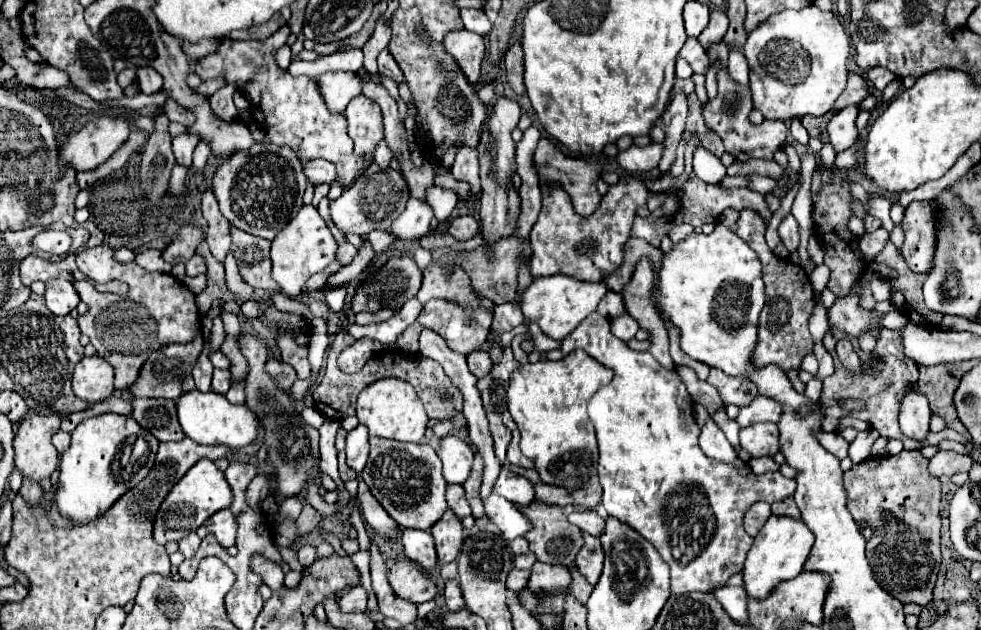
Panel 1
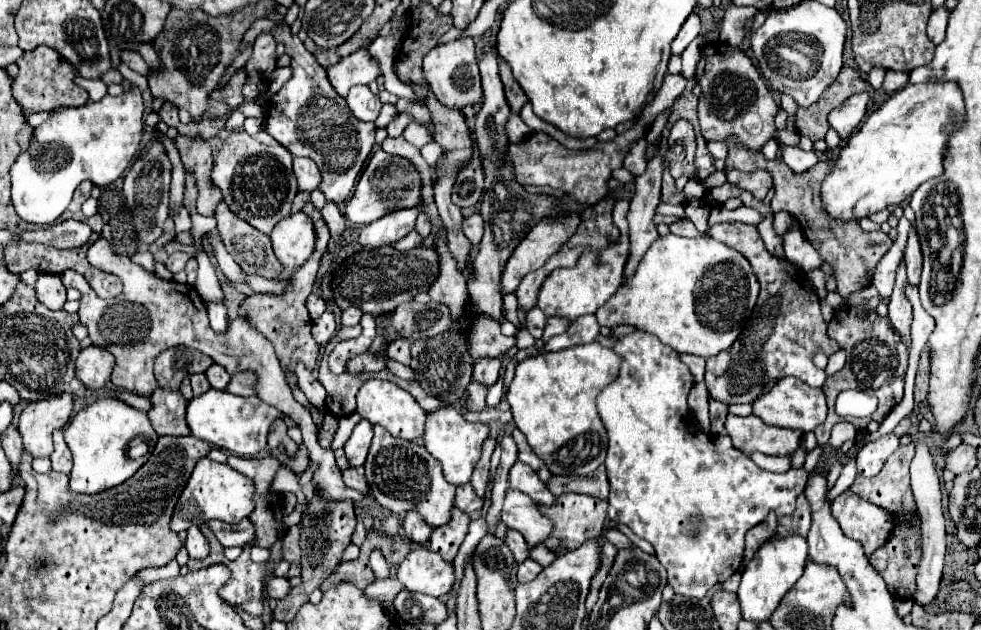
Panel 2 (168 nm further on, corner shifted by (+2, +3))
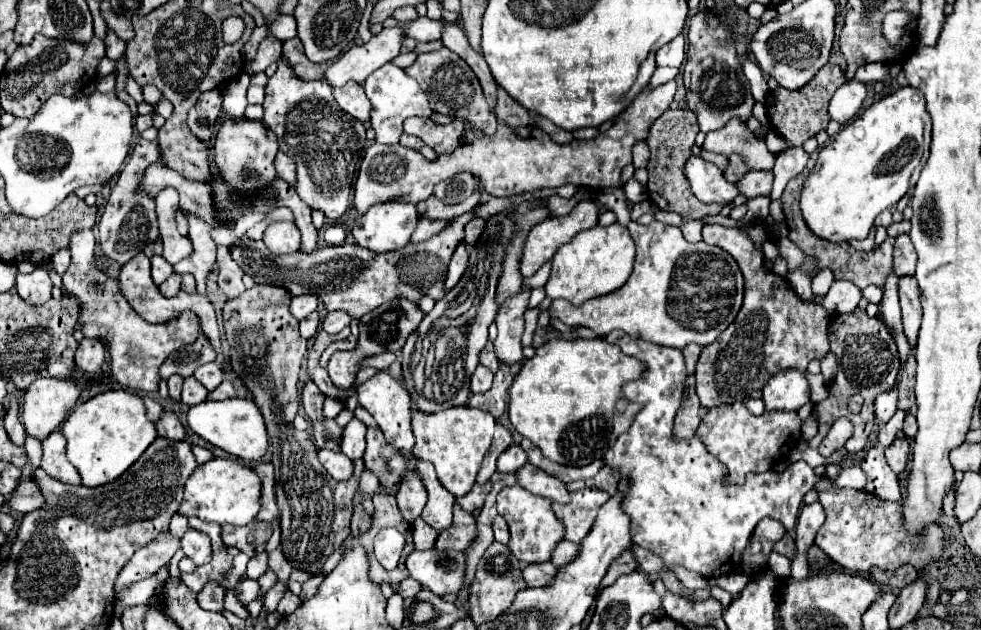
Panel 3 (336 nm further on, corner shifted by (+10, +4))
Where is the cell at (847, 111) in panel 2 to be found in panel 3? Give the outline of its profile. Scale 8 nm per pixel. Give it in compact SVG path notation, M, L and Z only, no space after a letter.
M856 79L846 81L830 101L830 117L842 125L852 121L860 111L864 99L866 99L866 85Z

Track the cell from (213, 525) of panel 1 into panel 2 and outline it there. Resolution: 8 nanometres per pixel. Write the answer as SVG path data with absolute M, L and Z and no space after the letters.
M248 518L240 520L240 524L224 524L220 520L208 522L208 528L220 540L222 546L244 546L254 538L254 526Z

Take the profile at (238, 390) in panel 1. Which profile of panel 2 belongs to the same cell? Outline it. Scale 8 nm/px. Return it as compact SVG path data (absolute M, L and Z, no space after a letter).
M206 304L208 308L208 316L210 316L210 326L214 332L224 334L228 328L228 318L226 318L226 306L222 304Z

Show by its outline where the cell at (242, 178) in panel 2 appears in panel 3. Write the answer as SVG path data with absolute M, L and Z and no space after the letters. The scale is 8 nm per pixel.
M228 119L222 123L214 141L214 165L222 179L238 193L254 193L258 187L276 179L274 157L278 153L276 135L264 127L262 121Z

